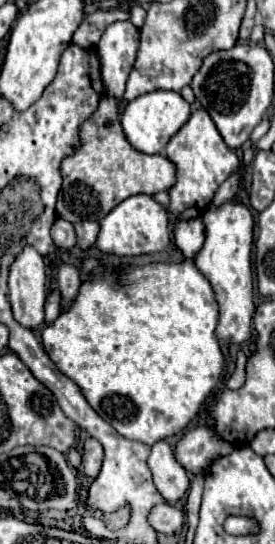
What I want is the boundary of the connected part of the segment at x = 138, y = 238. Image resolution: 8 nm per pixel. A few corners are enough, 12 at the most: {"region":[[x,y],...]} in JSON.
{"region":[[134,195],[100,219],[94,247],[108,255],[158,253],[168,211]]}

